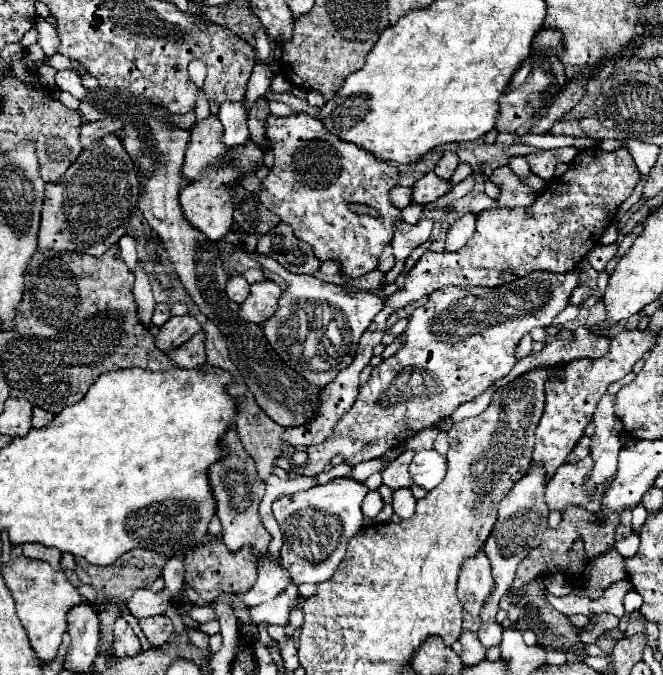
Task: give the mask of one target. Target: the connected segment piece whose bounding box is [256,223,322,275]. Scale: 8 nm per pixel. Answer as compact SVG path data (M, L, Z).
M276 225L272 233L266 233L260 237L256 249L272 259L276 259L284 269L292 273L306 273L314 275L320 269L320 261L314 257L314 249L310 245L304 245L294 233L290 225Z

